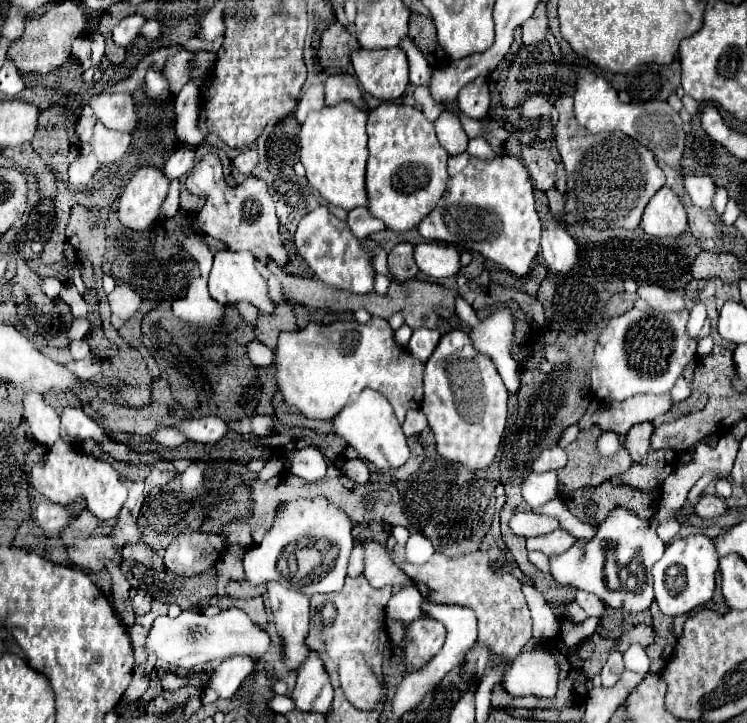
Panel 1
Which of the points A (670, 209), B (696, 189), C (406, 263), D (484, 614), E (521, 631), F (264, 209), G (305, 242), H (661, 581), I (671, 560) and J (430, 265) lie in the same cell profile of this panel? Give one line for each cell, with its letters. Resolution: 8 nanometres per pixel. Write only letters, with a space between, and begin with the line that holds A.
A
B
C
D E
F
G
H I
J

